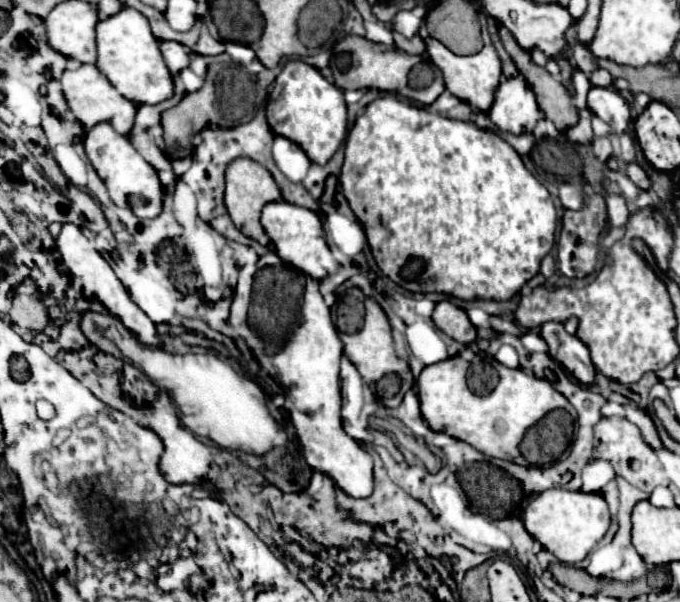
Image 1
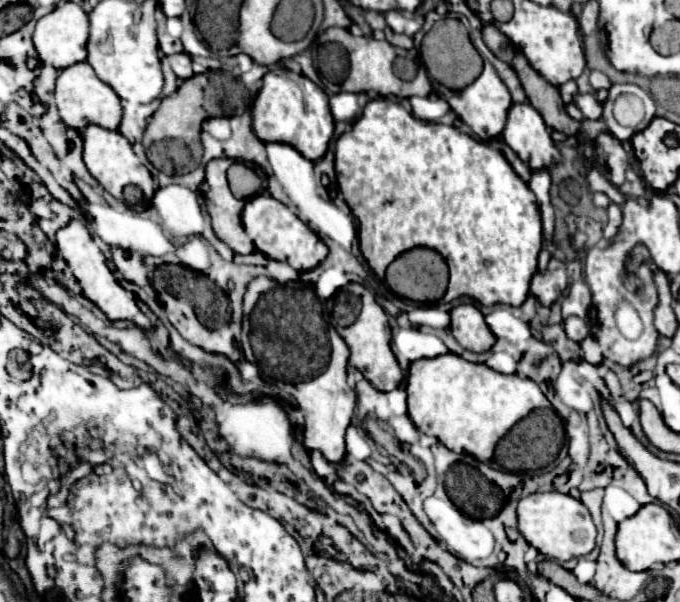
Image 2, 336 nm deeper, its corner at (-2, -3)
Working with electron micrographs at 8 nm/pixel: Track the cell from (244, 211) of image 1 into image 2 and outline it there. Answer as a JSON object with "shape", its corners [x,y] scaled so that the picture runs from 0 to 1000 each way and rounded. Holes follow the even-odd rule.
{"shape":[[[318,262],[303,276],[306,319],[300,322],[306,352],[312,359],[312,379],[318,392],[350,422],[371,422],[374,402],[356,379],[359,332],[347,332],[335,312],[332,282],[344,272],[341,262]]]}

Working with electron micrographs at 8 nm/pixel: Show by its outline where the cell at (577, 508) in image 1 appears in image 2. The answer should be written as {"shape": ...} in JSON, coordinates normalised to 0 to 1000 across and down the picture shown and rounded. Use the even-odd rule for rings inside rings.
{"shape":[[[788,817],[762,834],[762,880],[797,920],[815,930],[862,924],[876,907],[878,879],[865,844],[826,817]]]}

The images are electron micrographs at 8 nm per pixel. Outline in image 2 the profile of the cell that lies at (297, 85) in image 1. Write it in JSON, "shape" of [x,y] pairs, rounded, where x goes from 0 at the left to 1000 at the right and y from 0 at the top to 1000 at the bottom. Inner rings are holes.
{"shape":[[[421,113],[397,116],[388,126],[388,146],[379,153],[371,176],[374,223],[385,236],[415,236],[432,243],[447,262],[471,266],[479,256],[482,236],[491,223],[491,193],[485,186],[482,159],[447,123],[432,123]]]}

